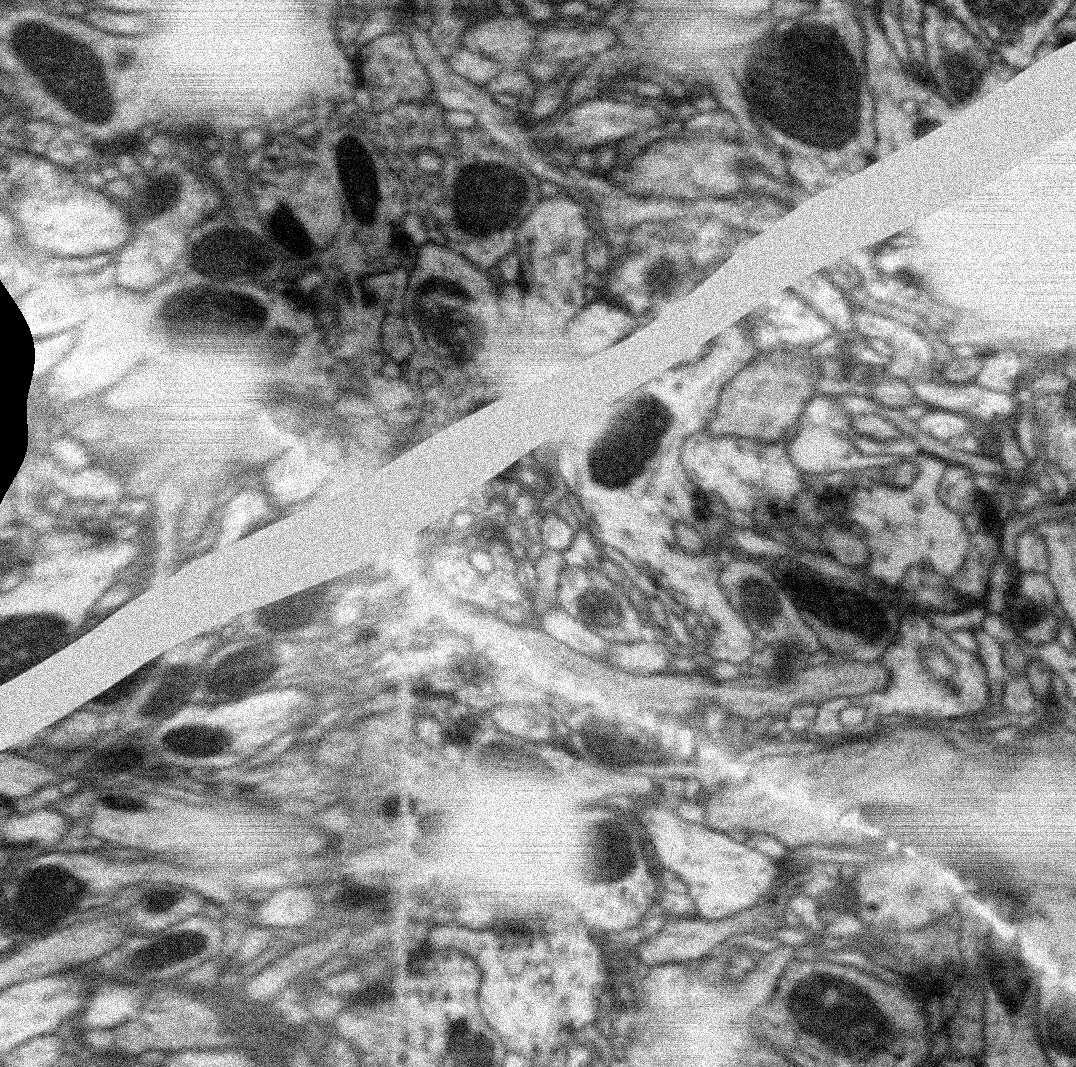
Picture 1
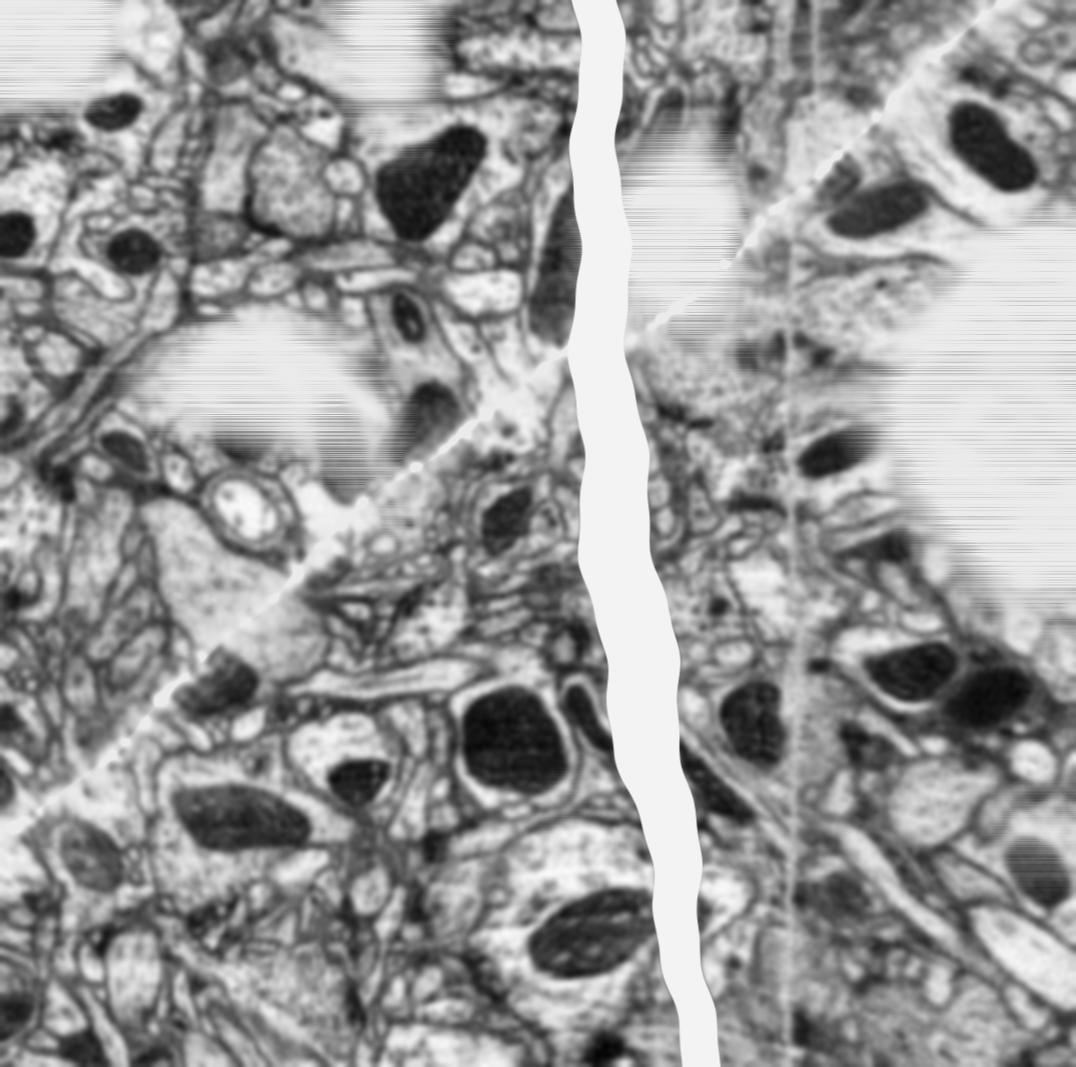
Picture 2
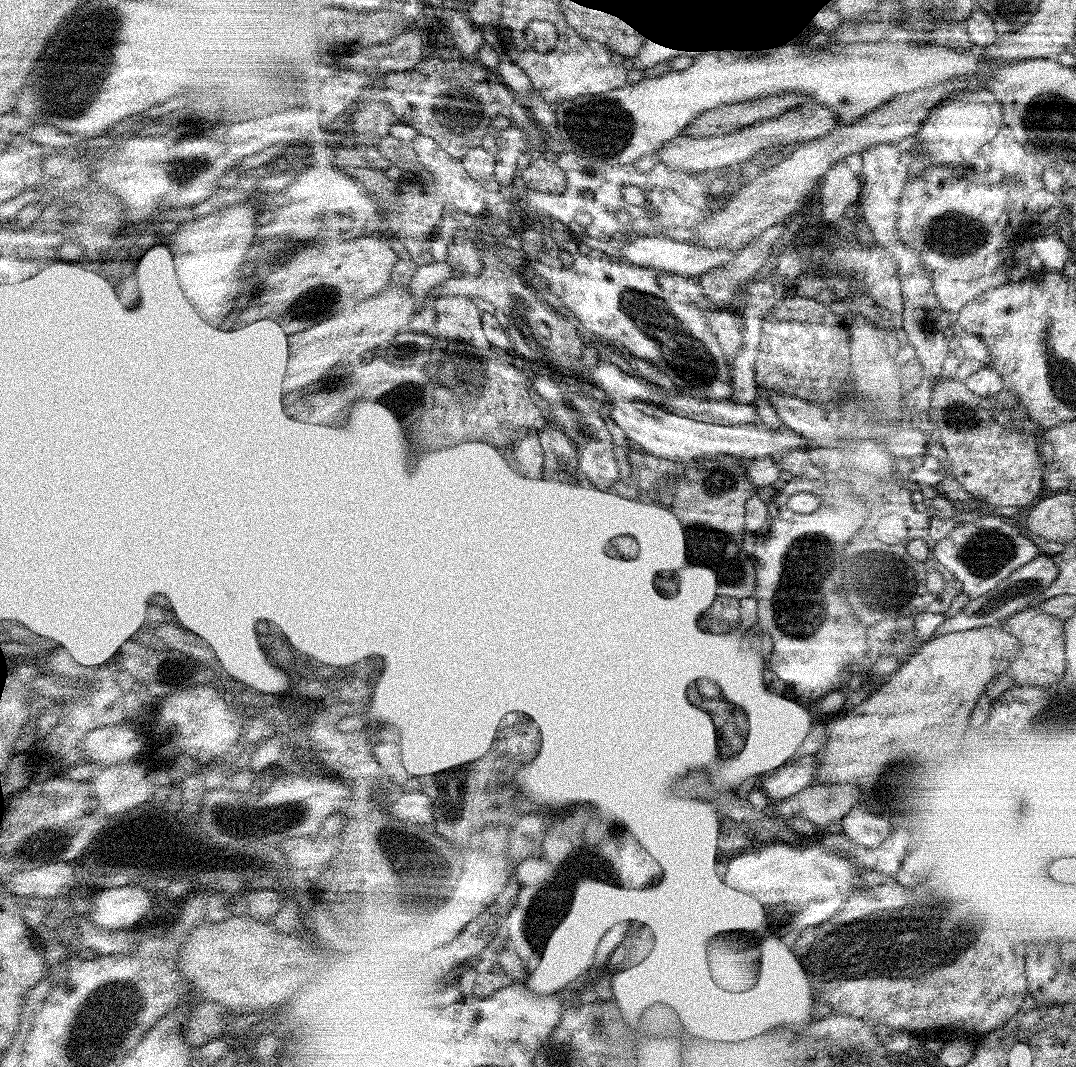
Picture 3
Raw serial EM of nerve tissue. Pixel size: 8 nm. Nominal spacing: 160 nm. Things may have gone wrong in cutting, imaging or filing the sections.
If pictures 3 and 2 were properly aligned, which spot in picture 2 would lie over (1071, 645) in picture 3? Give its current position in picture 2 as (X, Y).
(56, 515)

